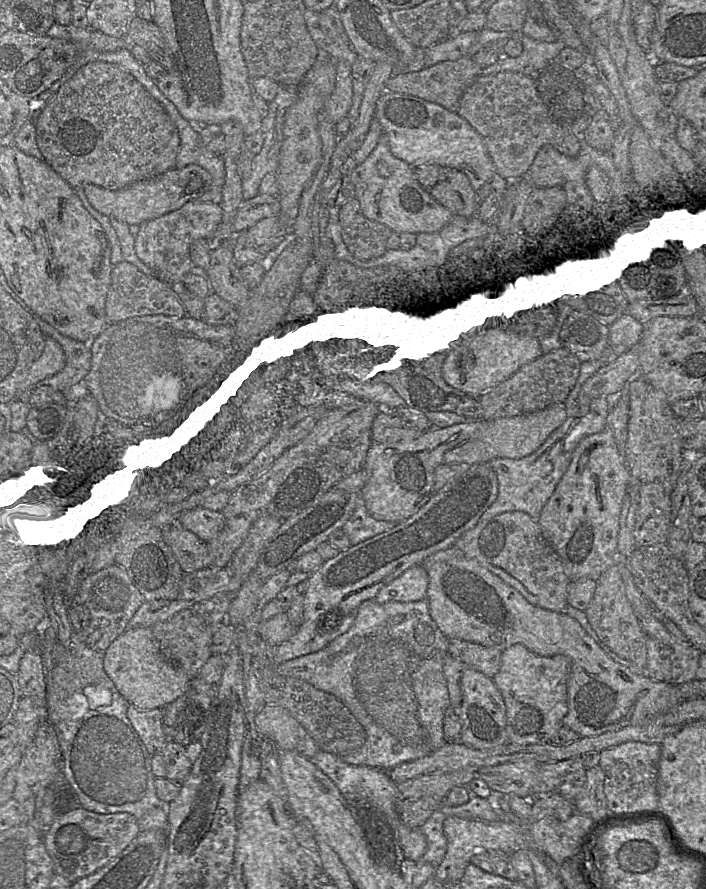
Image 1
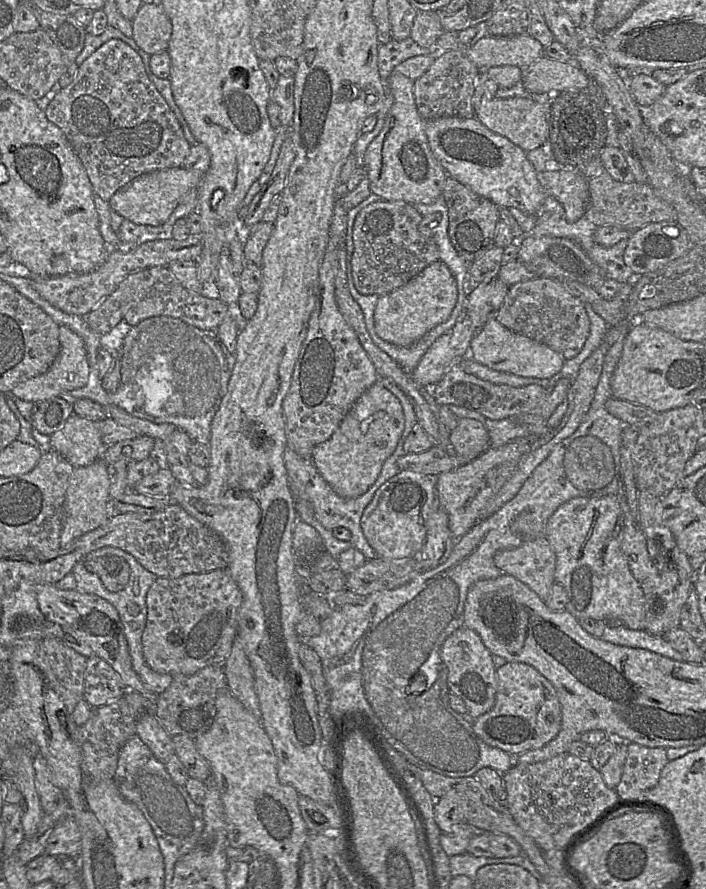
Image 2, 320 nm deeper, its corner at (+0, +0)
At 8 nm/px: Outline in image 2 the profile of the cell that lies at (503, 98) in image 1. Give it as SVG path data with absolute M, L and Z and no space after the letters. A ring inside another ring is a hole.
M602 170L597 176L589 179L589 205L584 217L597 227L616 226L634 232L650 223L677 220L677 212L659 198L650 185L636 181L620 182Z

